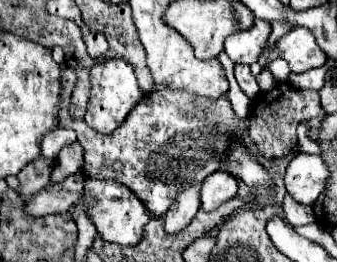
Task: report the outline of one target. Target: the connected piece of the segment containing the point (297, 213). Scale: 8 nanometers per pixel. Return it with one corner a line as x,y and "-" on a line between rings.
287,194
285,200
283,200
283,210
285,210
287,222
291,222
293,226
305,226
305,224
315,222
313,208
311,208
311,206
301,206
301,204
297,204
289,194

